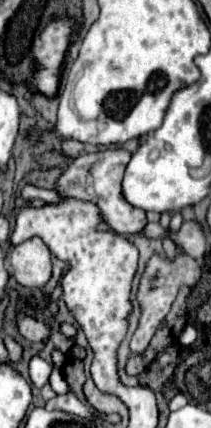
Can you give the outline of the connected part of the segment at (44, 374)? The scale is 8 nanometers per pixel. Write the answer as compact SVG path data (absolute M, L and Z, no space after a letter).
M32 357L30 359L30 379L36 387L42 387L48 383L48 377L52 373L52 365L48 361L44 361L42 357Z

